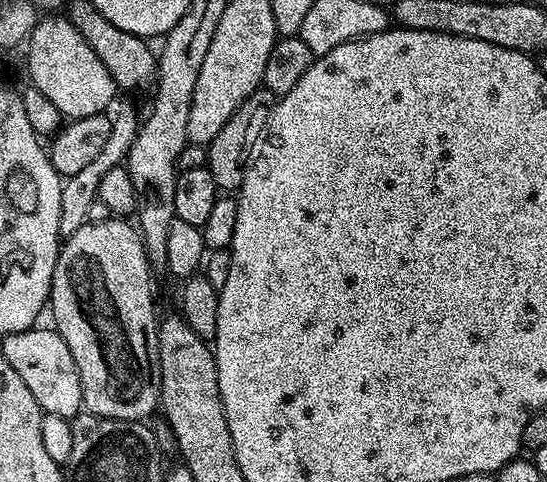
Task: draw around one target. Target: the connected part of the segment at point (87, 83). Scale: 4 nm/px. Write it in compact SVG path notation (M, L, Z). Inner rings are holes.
M57 16L42 17L28 36L28 81L35 88L39 88L39 92L43 92L43 96L48 96L51 104L55 104L55 108L59 108L59 112L66 119L72 120L83 116L100 114L110 106L118 93L117 85L113 82L111 72L107 72L107 68L103 68L103 60L99 60L99 56L95 56L94 50L91 49L91 44L87 44L87 40L83 40L83 36L79 36L77 29L69 23L68 17L53 17Z

